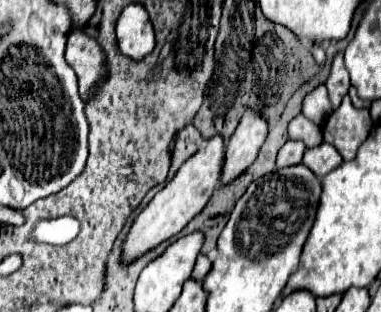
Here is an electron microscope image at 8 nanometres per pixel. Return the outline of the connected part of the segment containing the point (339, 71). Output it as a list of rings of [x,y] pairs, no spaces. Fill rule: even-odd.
[[[337,53],[333,57],[333,63],[331,63],[331,71],[329,71],[329,77],[327,77],[327,91],[329,91],[329,99],[331,99],[331,105],[335,107],[337,103],[341,103],[341,97],[347,95],[347,89],[349,89],[349,73],[343,65],[343,53]]]

